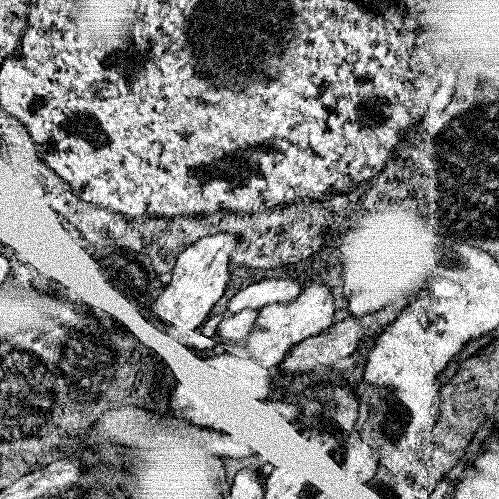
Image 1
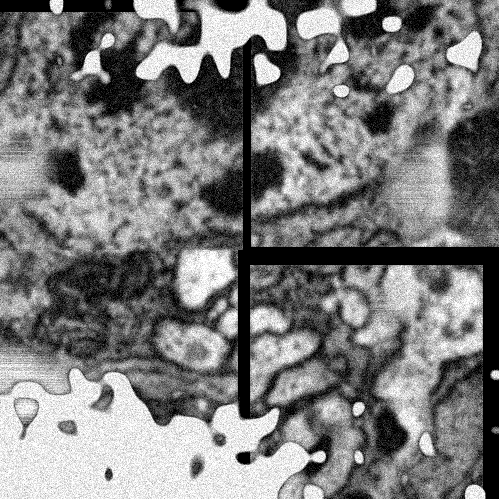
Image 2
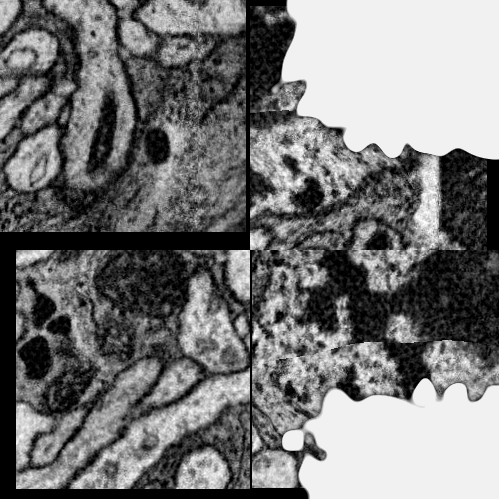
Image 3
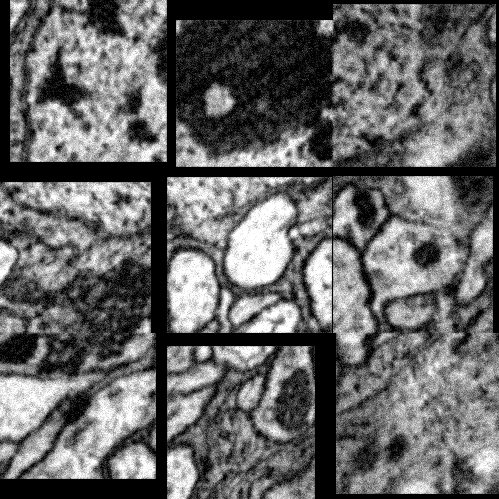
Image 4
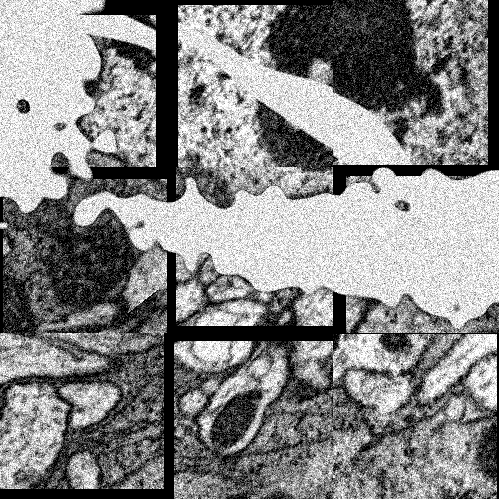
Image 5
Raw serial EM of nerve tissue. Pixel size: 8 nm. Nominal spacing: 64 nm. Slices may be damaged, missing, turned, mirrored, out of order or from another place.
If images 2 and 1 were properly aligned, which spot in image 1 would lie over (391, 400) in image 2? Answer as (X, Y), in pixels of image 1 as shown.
(396, 375)

